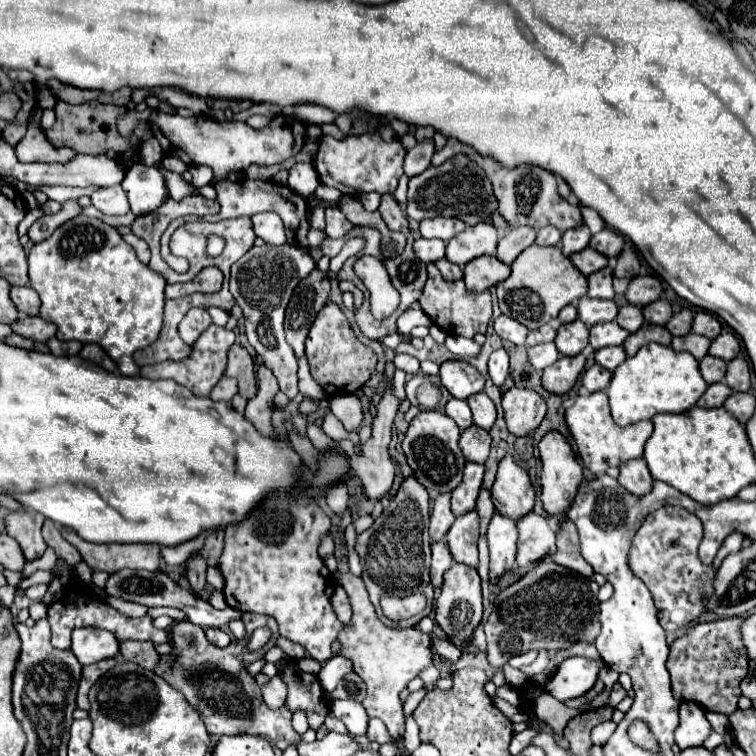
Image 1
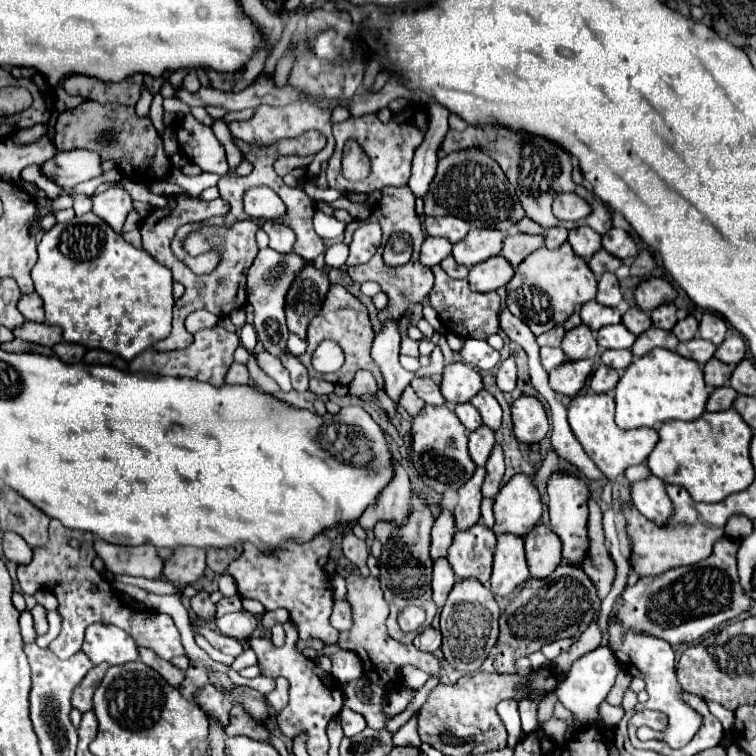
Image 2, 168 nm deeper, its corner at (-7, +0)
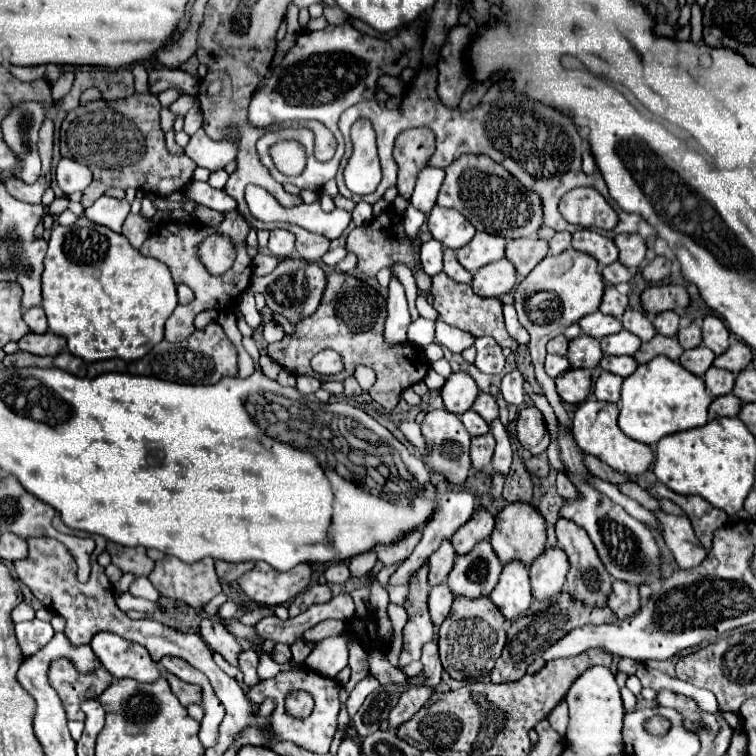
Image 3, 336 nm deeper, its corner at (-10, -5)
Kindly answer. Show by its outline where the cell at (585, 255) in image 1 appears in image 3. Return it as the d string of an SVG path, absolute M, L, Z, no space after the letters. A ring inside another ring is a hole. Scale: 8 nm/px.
M612 262L612 264L608 264L606 268L602 268L602 278L604 278L604 282L616 286L616 284L620 284L620 282L628 282L628 280L632 278L632 272L630 272L624 264Z

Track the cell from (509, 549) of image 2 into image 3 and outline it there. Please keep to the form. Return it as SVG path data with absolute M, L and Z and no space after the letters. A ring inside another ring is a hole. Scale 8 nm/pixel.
M514 560L508 562L502 568L502 576L490 598L508 620L522 614L530 606L530 598L532 598L528 566Z

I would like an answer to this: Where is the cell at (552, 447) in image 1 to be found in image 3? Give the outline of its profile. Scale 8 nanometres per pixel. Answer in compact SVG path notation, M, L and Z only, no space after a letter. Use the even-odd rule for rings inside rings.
M558 518L556 536L558 536L558 546L566 552L568 560L570 560L570 570L566 576L564 590L568 590L570 594L576 594L576 598L580 598L582 602L592 602L596 606L602 606L610 594L610 586L612 586L614 578L610 574L606 574L606 568L600 562L596 548L592 546L588 534L584 534L584 528L576 526L576 522L570 522L568 518Z

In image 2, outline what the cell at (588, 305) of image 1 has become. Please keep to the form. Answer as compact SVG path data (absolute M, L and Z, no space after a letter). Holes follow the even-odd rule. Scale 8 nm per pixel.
M589 301L581 307L579 311L581 319L583 319L583 325L587 325L591 331L597 331L605 325L617 325L621 323L621 313L619 309L615 307L605 307L605 305L599 305L597 301Z

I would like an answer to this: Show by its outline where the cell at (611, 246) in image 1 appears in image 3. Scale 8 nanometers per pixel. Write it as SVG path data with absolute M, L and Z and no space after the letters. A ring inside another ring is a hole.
M618 234L614 244L620 250L620 262L628 268L638 268L646 254L646 242L638 234Z

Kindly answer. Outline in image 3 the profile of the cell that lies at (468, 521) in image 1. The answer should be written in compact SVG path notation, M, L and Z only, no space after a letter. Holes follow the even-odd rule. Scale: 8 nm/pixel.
M488 540L476 544L468 554L456 558L452 572L448 574L448 586L454 594L478 598L488 596L502 572L502 562L492 550Z

